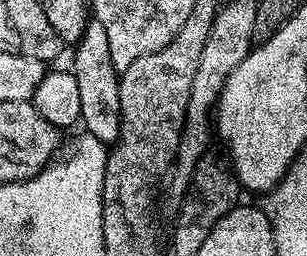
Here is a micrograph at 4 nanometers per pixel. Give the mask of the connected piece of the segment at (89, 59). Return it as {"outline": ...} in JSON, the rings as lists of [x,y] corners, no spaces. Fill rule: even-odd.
{"outline":[[[90,20],[88,27],[84,27],[84,35],[73,46],[74,65],[72,72],[80,87],[81,124],[85,132],[96,139],[107,143],[118,140],[120,131],[120,87],[118,86],[119,70],[112,63],[112,55],[108,49],[108,31],[104,31],[104,23]]]}

